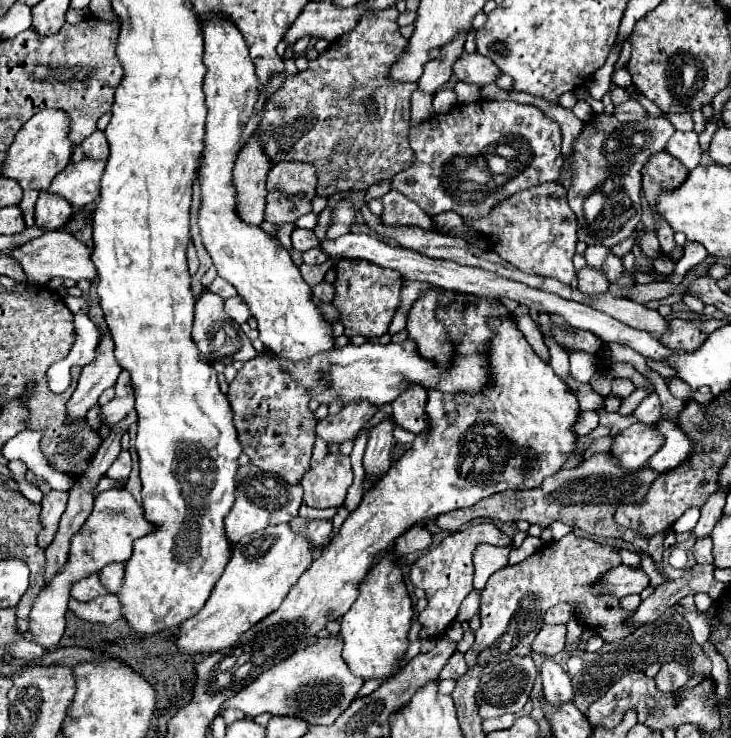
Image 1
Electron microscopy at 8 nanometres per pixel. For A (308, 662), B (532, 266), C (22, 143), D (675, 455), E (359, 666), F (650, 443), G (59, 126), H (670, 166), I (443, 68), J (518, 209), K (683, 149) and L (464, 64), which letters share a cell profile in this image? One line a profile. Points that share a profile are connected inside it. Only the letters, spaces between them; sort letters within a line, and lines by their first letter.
A
B J
C G
D
E
F
H
I
K
L

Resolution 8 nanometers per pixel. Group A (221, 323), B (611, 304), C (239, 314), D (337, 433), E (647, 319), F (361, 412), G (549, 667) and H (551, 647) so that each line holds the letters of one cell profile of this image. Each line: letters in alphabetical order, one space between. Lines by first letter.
A
B E
C
D F
G
H

